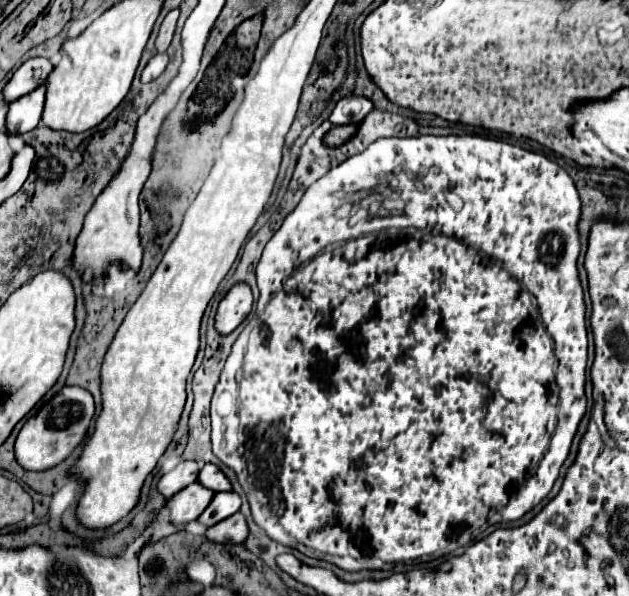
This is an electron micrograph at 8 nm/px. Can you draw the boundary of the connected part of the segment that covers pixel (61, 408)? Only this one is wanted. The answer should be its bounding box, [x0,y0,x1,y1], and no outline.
[16,387,94,471]

